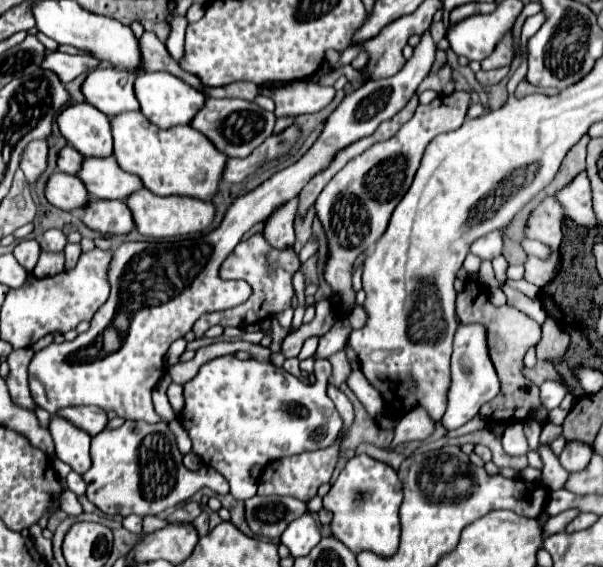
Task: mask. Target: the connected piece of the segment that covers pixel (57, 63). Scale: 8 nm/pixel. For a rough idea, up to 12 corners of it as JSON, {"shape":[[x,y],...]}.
{"shape":[[47,54],[43,68],[63,84],[95,70],[99,60],[89,54]]}

